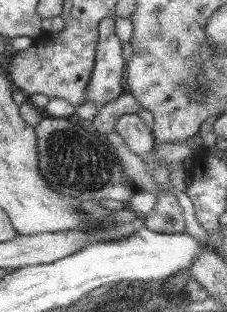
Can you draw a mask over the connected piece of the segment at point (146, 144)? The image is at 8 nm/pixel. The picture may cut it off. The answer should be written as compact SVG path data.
M136 113L122 115L115 128L134 154L144 157L156 147L150 127Z

